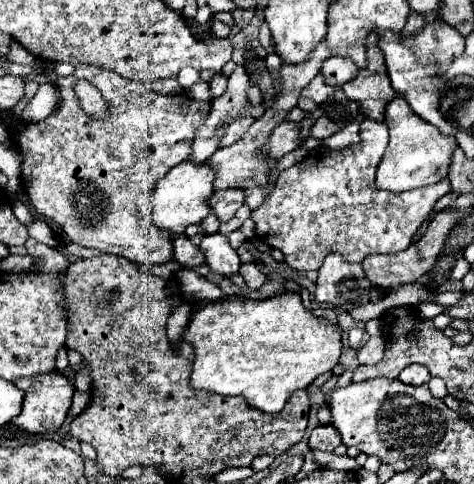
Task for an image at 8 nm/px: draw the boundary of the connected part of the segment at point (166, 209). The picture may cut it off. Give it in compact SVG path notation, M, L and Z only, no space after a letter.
M182 162L174 166L164 178L158 180L154 192L150 194L150 200L148 200L150 216L146 220L170 234L184 234L186 226L198 224L202 218L210 214L208 198L214 192L212 182L214 182L214 170L208 168L206 164L194 166L192 162Z

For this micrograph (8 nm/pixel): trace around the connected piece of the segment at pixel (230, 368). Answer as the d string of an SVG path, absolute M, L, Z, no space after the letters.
M284 292L266 300L218 300L208 302L194 312L184 336L194 348L194 362L190 374L192 390L206 390L224 396L242 396L248 406L260 412L278 414L294 390L308 388L314 378L336 366L342 350L342 332L338 326L330 326L326 318L314 316L302 306L302 300L294 292Z

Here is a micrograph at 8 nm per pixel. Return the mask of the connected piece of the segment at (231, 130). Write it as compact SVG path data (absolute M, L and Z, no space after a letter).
M250 116L250 118L238 118L236 122L232 122L228 128L226 128L226 132L224 132L224 136L222 136L222 146L230 146L239 140L242 137L242 134L246 132L246 128L250 126L254 122L254 118Z

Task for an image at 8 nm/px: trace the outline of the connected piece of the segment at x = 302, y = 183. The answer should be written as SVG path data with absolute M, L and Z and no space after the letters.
M366 118L360 124L358 144L342 150L326 150L324 146L312 150L302 162L282 170L268 198L258 208L252 210L250 218L256 224L256 234L268 246L280 250L288 266L296 270L318 270L322 266L322 258L332 252L338 252L340 256L344 256L344 260L358 264L372 254L398 254L410 246L412 236L422 226L422 222L430 216L434 204L444 194L450 192L448 178L442 178L436 184L414 188L402 194L378 190L374 186L374 178L376 178L376 166L384 154L384 130L386 130L384 122Z

